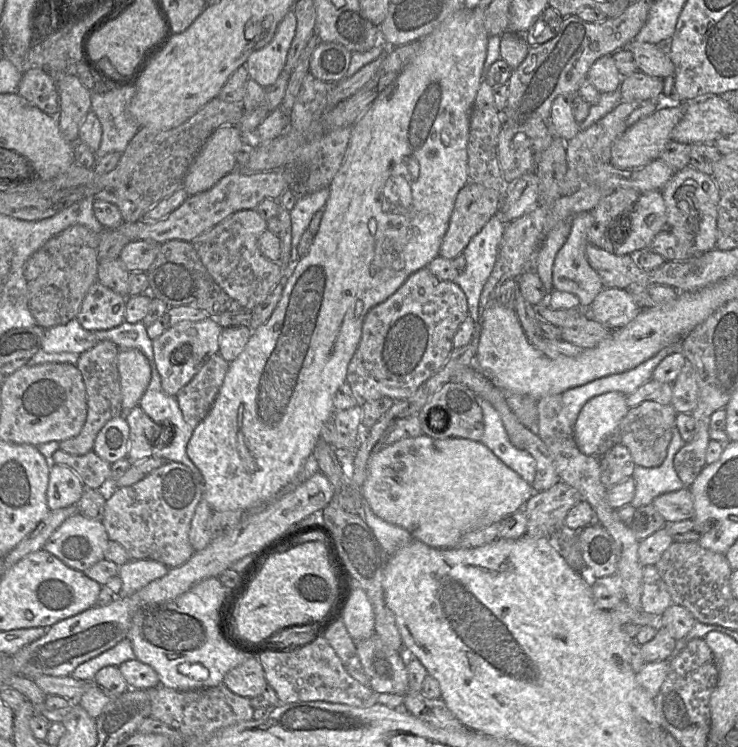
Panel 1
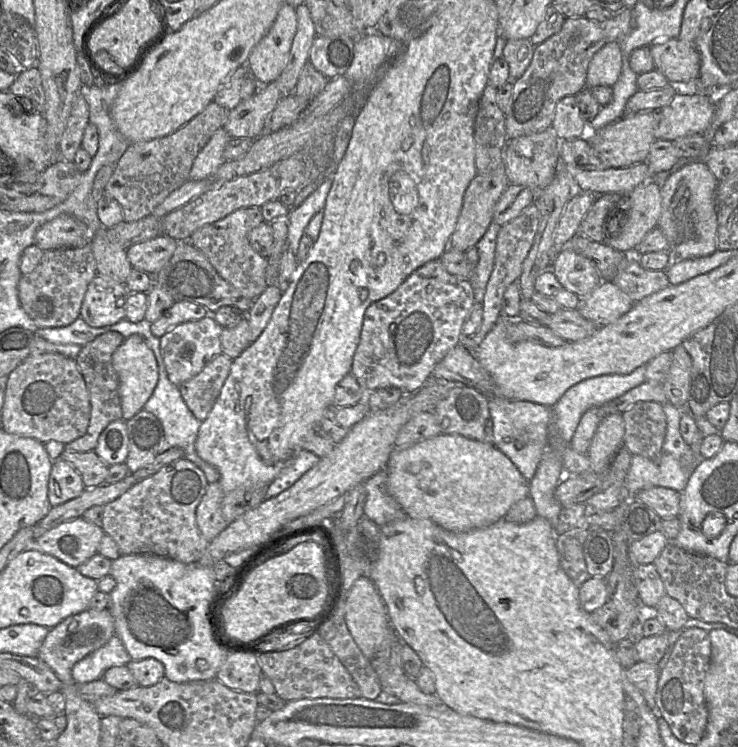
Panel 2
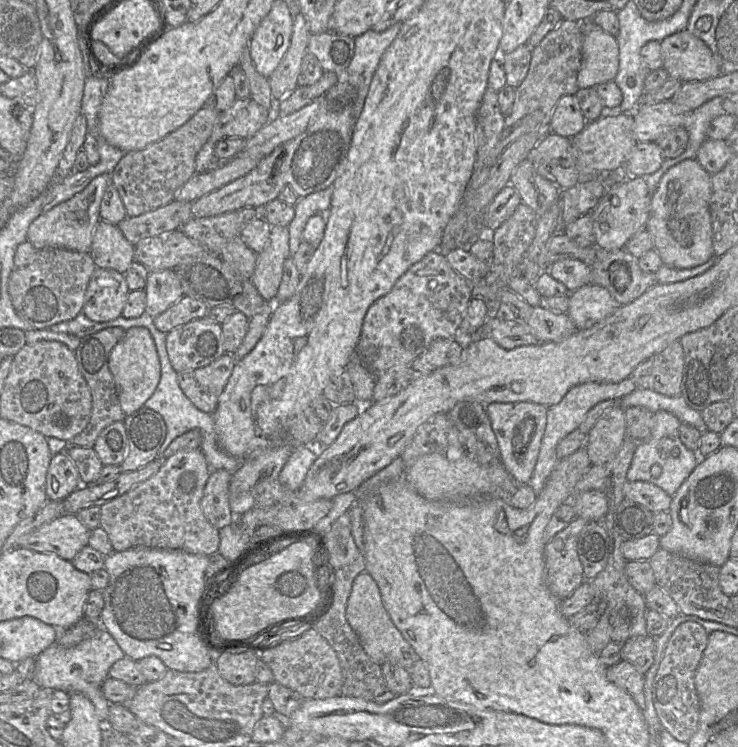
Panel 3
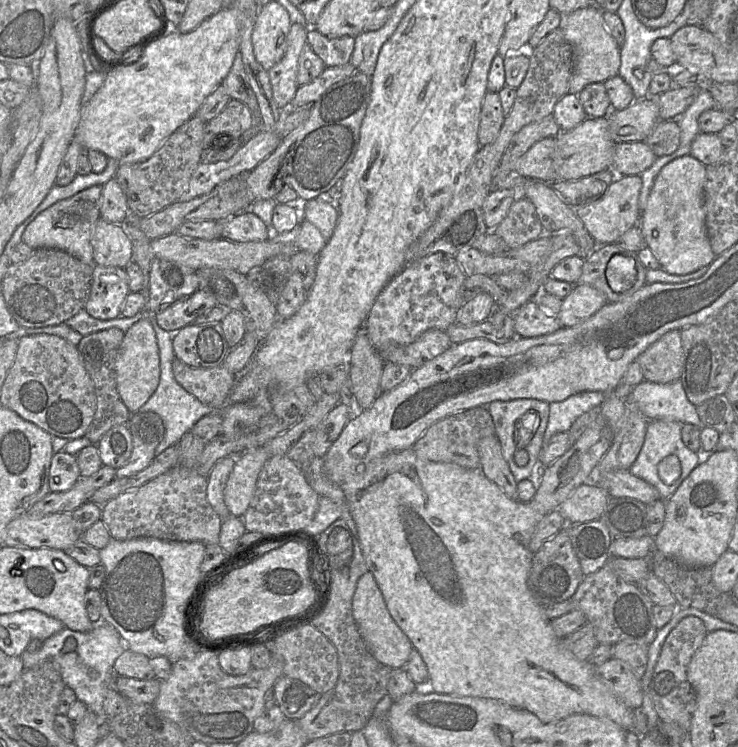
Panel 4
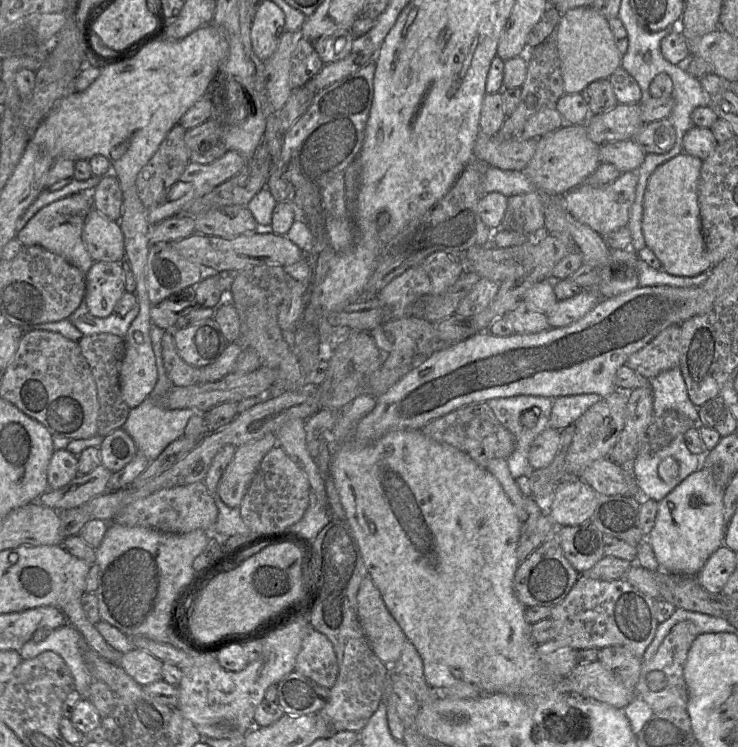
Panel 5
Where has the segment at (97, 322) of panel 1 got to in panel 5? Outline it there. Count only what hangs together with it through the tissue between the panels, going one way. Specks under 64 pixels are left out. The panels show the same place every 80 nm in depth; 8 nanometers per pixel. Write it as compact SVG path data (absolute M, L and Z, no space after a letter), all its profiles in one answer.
M94 262L86 274L85 302L98 318L114 313L125 289L125 271L121 262Z

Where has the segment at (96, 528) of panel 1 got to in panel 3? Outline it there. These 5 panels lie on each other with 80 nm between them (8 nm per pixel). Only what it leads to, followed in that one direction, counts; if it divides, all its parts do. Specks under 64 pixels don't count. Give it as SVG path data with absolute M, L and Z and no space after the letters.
M65 514L22 536L18 547L39 553L54 553L71 562L88 545L90 532L75 515Z

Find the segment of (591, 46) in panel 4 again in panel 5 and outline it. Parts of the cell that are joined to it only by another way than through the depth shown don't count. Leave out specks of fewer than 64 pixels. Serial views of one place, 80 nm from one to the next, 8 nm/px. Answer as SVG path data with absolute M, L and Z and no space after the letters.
M577 7L562 14L554 33L567 94L581 93L595 80L609 79L621 66L623 55L616 46L608 19L591 7Z

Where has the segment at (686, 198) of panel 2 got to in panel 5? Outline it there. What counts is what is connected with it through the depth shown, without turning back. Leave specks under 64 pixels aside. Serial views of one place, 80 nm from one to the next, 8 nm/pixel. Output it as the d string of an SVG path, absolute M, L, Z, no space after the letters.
M683 152L659 165L648 179L643 201L642 233L646 246L670 275L696 276L712 267L702 232L698 200L702 163L700 158Z

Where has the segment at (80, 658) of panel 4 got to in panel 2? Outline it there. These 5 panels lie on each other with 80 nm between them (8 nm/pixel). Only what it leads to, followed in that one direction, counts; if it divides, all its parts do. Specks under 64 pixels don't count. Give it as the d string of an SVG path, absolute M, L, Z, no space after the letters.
M113 635L102 647L78 661L71 675L76 684L88 683L102 679L109 668L127 665L131 660L122 641Z

